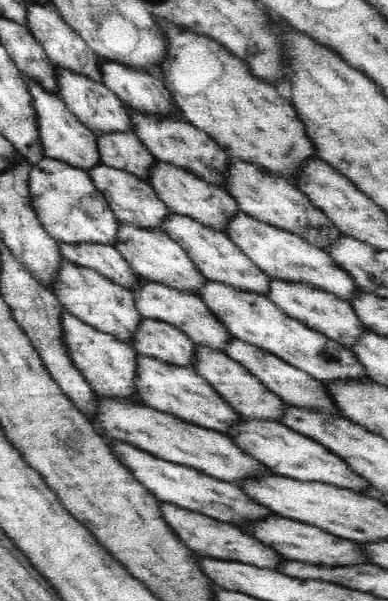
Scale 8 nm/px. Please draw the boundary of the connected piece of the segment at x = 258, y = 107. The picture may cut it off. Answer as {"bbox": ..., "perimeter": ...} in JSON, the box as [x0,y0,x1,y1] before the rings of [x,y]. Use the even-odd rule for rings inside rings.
{"bbox":[155,17,316,185],"perimeter":[[[155,17],[155,21],[167,39],[168,47],[166,59],[160,67],[161,70],[172,69],[168,65],[168,63],[172,63],[172,55],[180,53],[182,47],[190,47],[190,45],[212,51],[212,57],[222,65],[222,71],[214,79],[214,85],[210,79],[206,83],[208,91],[194,91],[194,95],[176,95],[178,89],[172,87],[174,83],[170,79],[165,81],[164,85],[174,98],[185,121],[206,132],[216,141],[220,149],[229,153],[230,157],[254,164],[272,176],[286,178],[290,183],[296,185],[303,172],[301,169],[308,160],[316,155],[313,143],[306,133],[306,126],[298,118],[290,99],[286,101],[284,97],[280,97],[282,89],[253,77],[246,63],[233,57],[218,42],[214,42],[208,37],[202,37],[202,35],[194,35],[190,30],[178,28],[158,17]]]}

